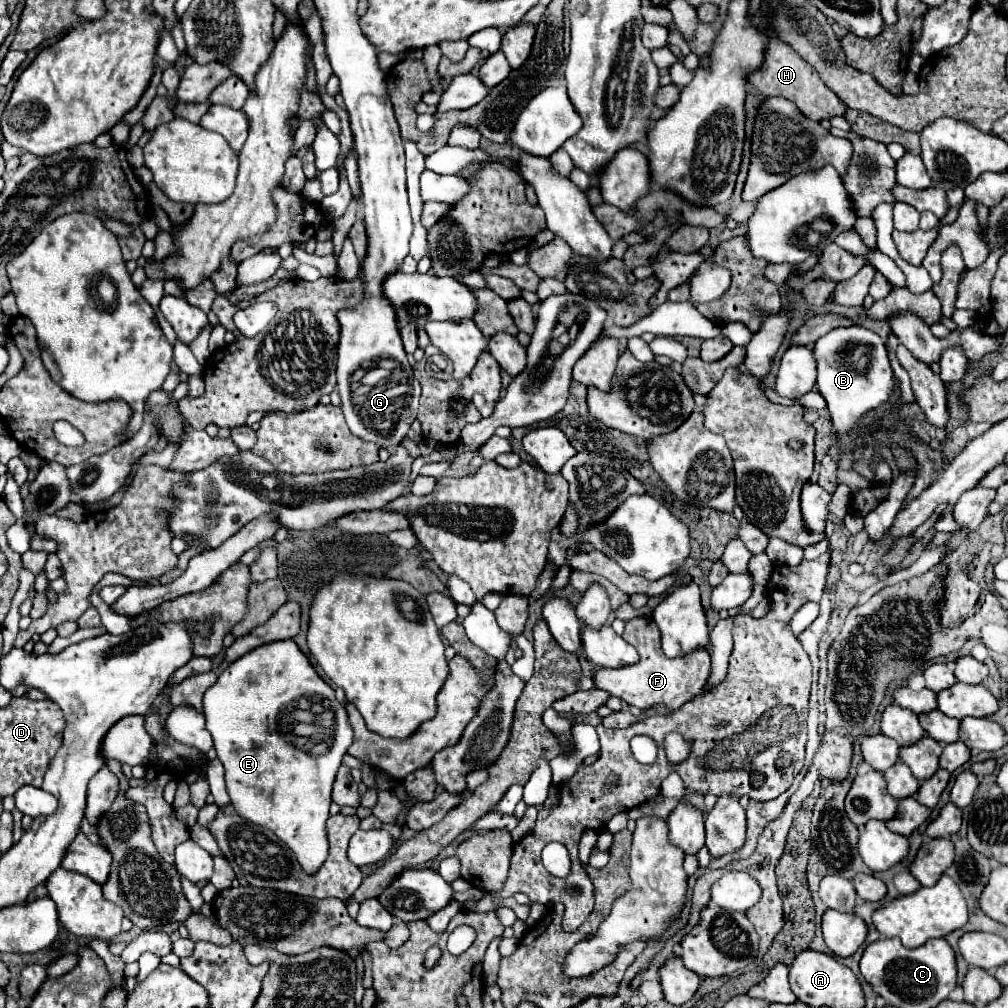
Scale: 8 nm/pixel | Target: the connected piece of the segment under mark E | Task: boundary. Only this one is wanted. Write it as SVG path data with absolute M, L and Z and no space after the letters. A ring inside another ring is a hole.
M282 640L264 644L262 648L256 648L232 662L218 676L218 682L206 692L204 716L206 728L214 738L218 760L226 768L226 786L238 816L274 832L294 852L306 874L318 872L328 856L326 820L330 818L332 784L342 764L342 756L352 744L352 726L348 722L346 710L336 702L334 690L318 676L294 640ZM298 710L308 710L314 716L314 722L308 726L302 722L290 726L292 730L288 738L282 732L282 724L288 726L294 712Z

